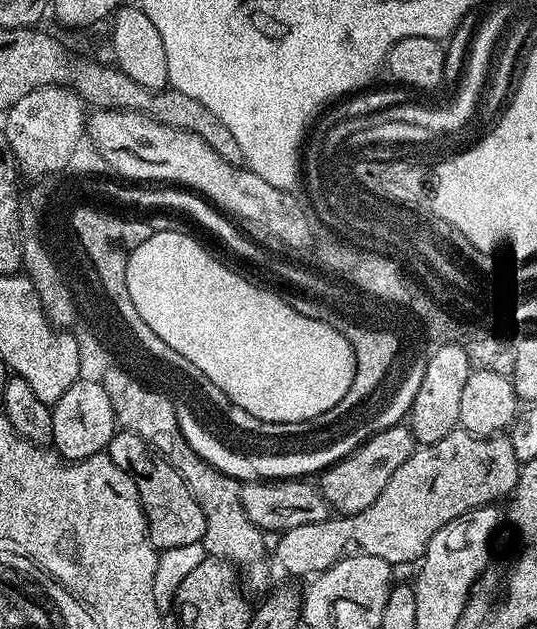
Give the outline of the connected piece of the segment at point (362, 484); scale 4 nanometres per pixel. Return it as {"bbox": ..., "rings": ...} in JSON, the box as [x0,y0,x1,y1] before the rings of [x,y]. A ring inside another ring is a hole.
{"bbox":[321,423,415,515],"rings":[[[401,423],[386,430],[371,432],[356,451],[352,451],[321,474],[322,498],[338,515],[359,513],[364,511],[364,507],[372,507],[380,491],[384,491],[384,486],[388,484],[388,479],[392,479],[396,467],[400,467],[404,459],[412,456],[415,448],[414,433],[409,424]]]}

